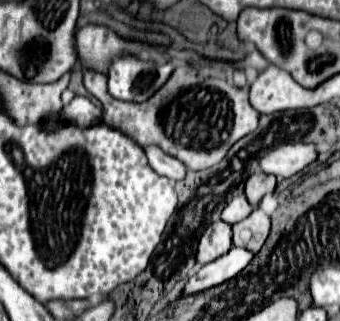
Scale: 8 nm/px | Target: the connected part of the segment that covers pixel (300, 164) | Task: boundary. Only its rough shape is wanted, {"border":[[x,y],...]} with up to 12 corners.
{"border":[[281,144],[261,170],[291,178],[317,160],[315,144]]}

